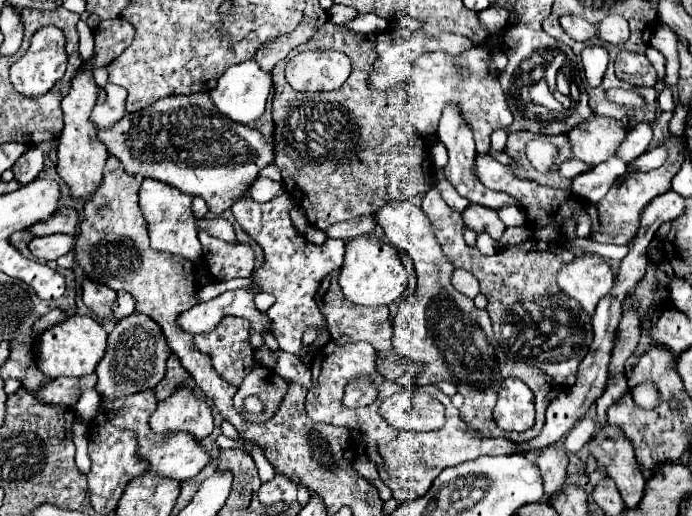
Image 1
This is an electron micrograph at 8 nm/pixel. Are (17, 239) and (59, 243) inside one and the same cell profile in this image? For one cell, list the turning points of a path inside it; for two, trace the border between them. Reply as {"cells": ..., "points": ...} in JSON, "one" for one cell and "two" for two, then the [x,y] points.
{"cells":"two","points":[[35,237],[30,242],[30,244],[28,244],[28,248],[30,249],[30,252],[32,252],[32,254],[35,256],[35,260]]}

